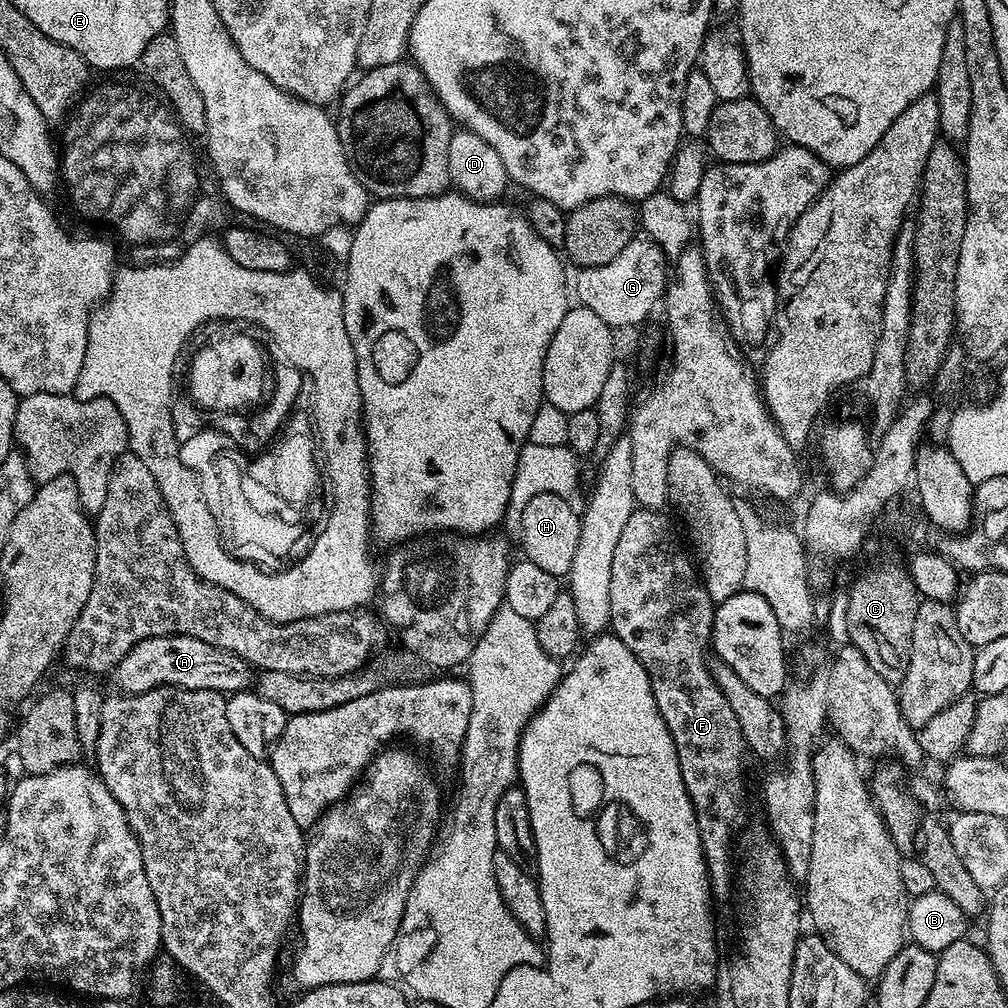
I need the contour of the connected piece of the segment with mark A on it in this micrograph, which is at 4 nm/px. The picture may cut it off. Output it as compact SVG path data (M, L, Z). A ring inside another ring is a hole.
M155 636L138 642L118 662L110 673L121 693L137 696L155 688L189 688L190 690L214 690L231 694L243 692L253 683L254 669L238 654L230 654L210 642L202 642L193 636Z

